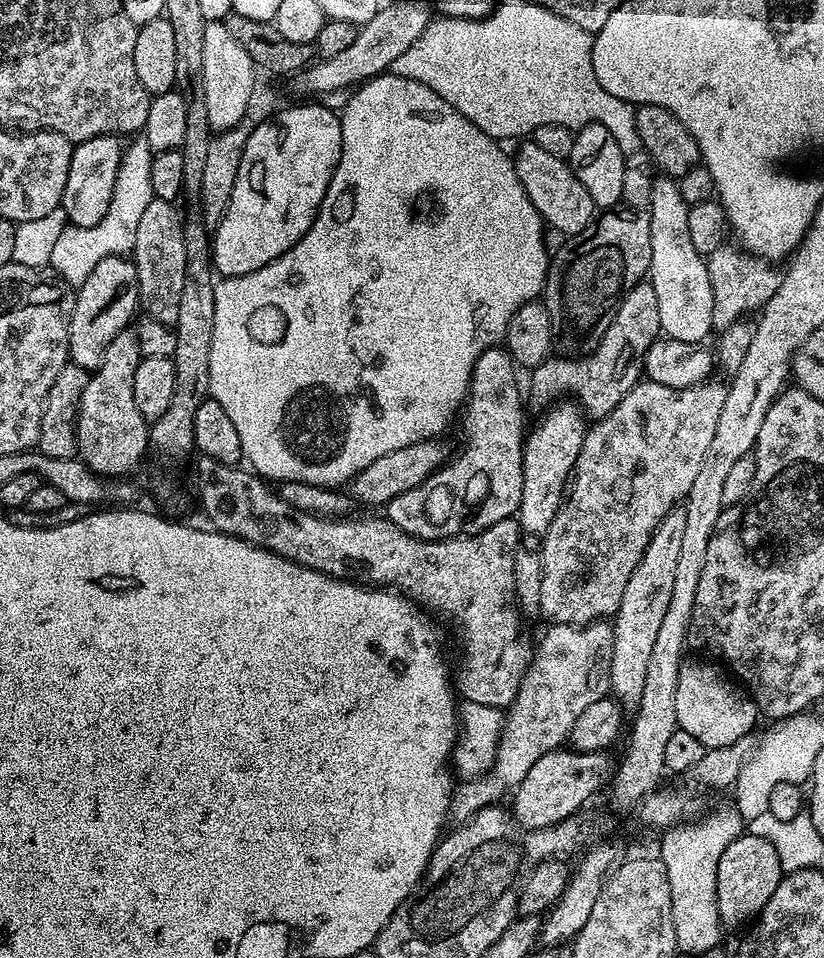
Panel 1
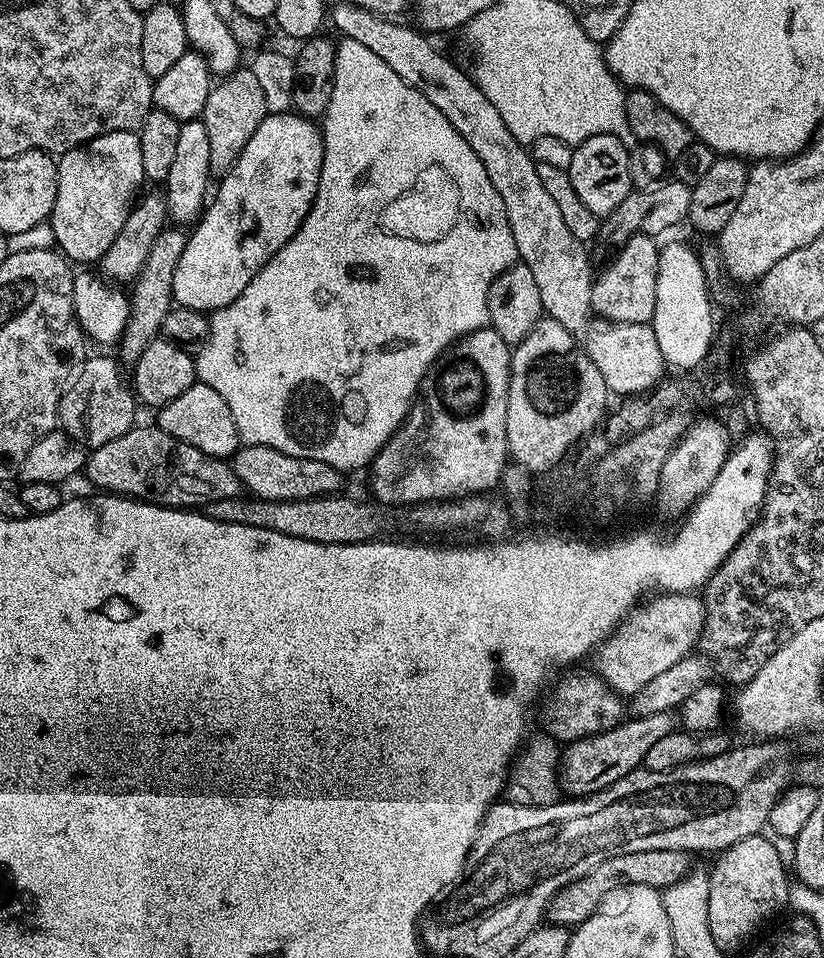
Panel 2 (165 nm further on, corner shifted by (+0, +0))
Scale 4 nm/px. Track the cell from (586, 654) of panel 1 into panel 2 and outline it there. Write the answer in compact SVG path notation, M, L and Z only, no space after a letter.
M670 592L657 595L633 608L621 620L616 631L610 633L600 643L600 647L594 653L594 661L596 660L594 671L620 696L631 698L638 690L642 690L642 686L646 686L651 680L658 678L658 674L670 670L670 666L674 666L674 662L682 662L682 658L693 655L694 649L700 642L705 618L704 602L699 595L690 592Z

